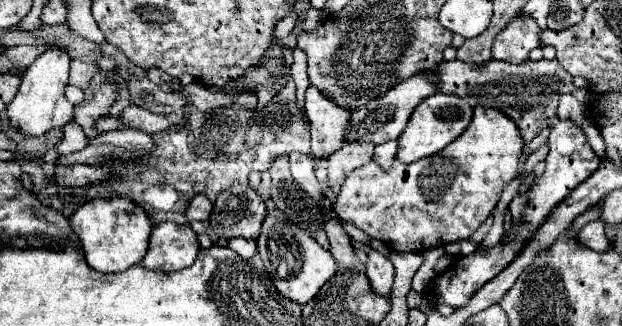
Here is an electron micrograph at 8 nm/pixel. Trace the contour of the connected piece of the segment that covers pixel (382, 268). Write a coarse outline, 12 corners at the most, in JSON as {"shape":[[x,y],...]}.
{"shape":[[372,250],[366,262],[370,288],[390,296],[394,266]]}

